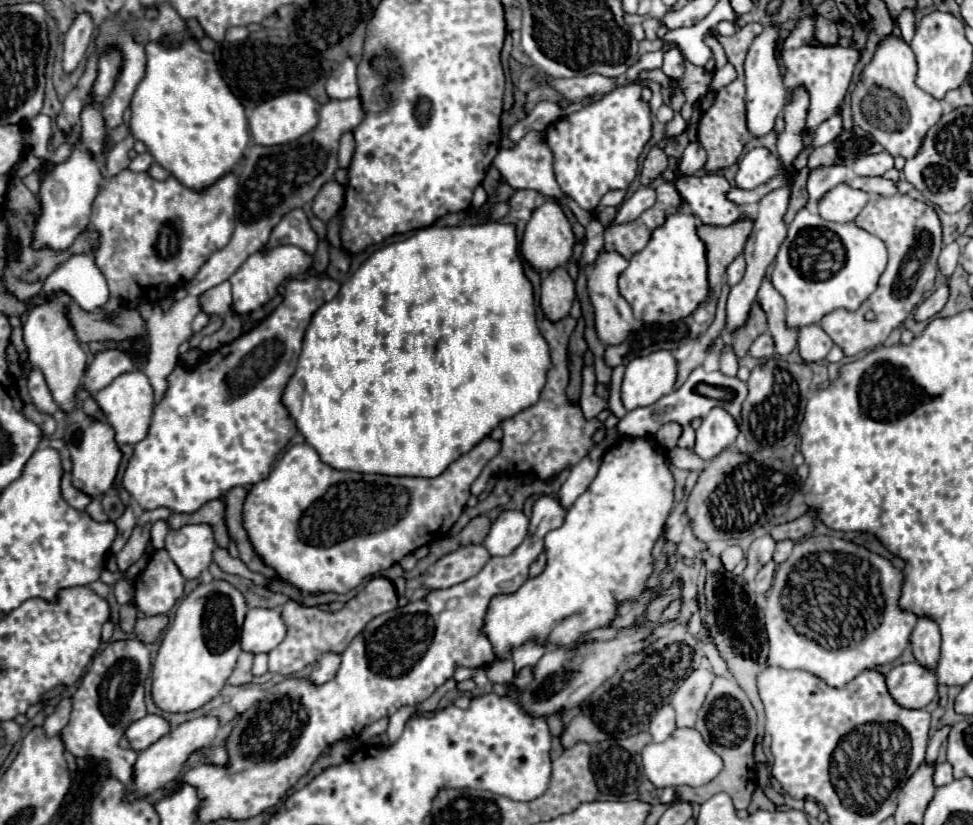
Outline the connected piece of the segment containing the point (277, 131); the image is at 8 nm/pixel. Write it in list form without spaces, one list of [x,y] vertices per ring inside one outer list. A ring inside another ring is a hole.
[[[287,92],[287,94],[275,96],[273,100],[259,104],[249,118],[251,138],[255,144],[261,144],[261,146],[287,144],[291,140],[297,140],[305,132],[311,132],[315,126],[317,126],[317,102],[305,92]]]

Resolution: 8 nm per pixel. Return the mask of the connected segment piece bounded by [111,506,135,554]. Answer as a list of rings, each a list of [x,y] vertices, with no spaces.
[[[127,506],[127,510],[123,512],[123,516],[121,516],[119,520],[115,520],[115,526],[117,526],[117,536],[115,536],[115,540],[113,540],[111,550],[117,554],[117,552],[125,546],[127,538],[131,536],[131,532],[133,532],[133,528],[135,528],[135,514],[133,514],[131,506]]]

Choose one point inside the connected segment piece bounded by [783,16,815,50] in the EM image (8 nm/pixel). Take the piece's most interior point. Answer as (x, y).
(803, 32)

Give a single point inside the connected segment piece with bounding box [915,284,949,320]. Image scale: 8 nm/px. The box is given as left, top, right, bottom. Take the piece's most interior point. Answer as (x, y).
(928, 309)

